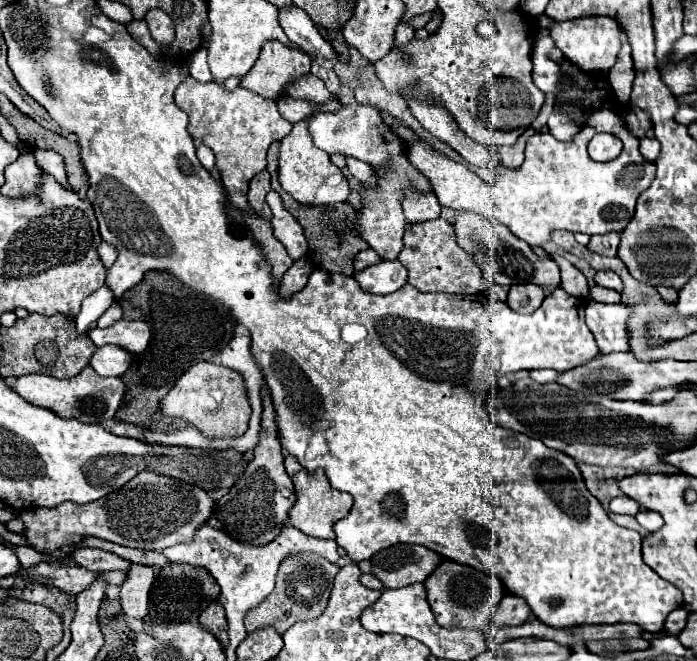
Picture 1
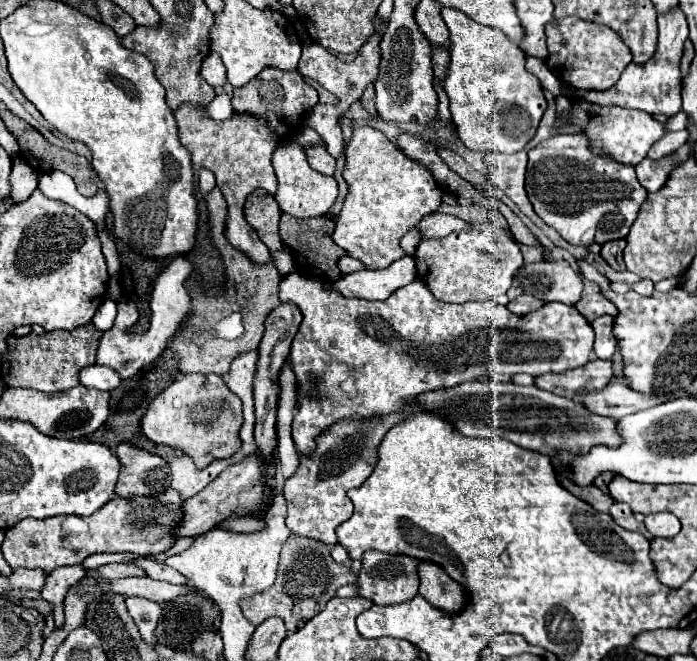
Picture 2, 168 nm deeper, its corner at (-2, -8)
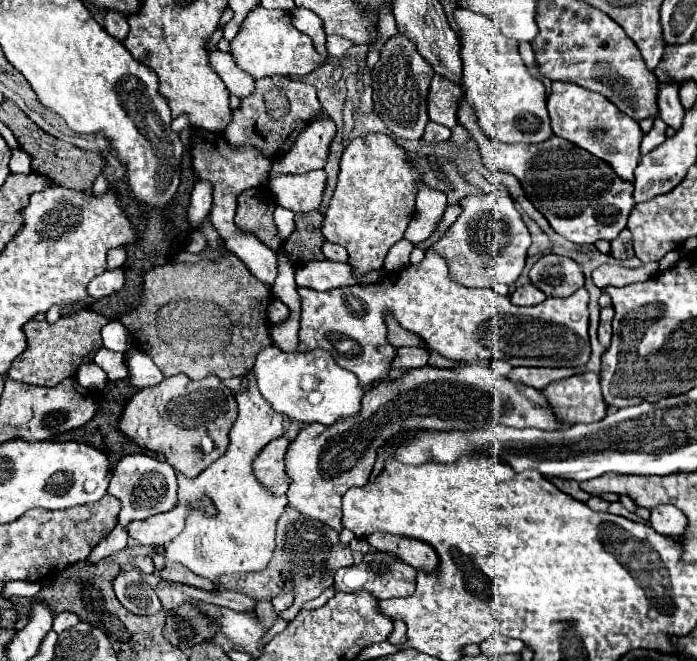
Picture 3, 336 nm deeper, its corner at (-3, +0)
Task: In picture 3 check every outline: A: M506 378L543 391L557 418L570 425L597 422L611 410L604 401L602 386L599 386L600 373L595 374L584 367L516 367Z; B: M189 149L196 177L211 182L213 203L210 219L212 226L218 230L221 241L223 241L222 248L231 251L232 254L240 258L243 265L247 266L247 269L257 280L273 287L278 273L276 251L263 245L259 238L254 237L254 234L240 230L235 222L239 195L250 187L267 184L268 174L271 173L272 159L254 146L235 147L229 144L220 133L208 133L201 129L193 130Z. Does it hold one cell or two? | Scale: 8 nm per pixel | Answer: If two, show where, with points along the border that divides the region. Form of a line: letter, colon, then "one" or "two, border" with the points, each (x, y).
A: two, border (585, 368), (580, 373), (552, 381), (543, 390)
B: one

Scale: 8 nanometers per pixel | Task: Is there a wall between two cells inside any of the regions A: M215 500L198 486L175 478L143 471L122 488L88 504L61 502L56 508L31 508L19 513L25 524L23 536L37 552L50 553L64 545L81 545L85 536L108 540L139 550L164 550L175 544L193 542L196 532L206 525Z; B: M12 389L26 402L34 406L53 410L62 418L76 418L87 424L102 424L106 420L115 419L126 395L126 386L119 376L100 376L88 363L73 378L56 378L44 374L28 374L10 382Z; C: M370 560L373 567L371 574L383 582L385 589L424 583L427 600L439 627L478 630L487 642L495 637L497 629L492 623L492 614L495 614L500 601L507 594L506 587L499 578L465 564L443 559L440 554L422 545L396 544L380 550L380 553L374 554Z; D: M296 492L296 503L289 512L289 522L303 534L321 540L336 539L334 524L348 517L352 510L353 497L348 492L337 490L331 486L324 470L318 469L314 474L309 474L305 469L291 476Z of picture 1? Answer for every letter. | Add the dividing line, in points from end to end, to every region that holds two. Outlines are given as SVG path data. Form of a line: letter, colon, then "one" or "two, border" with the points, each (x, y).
A: one
B: one
C: two, border (443, 559), (432, 571), (424, 582)
D: one

